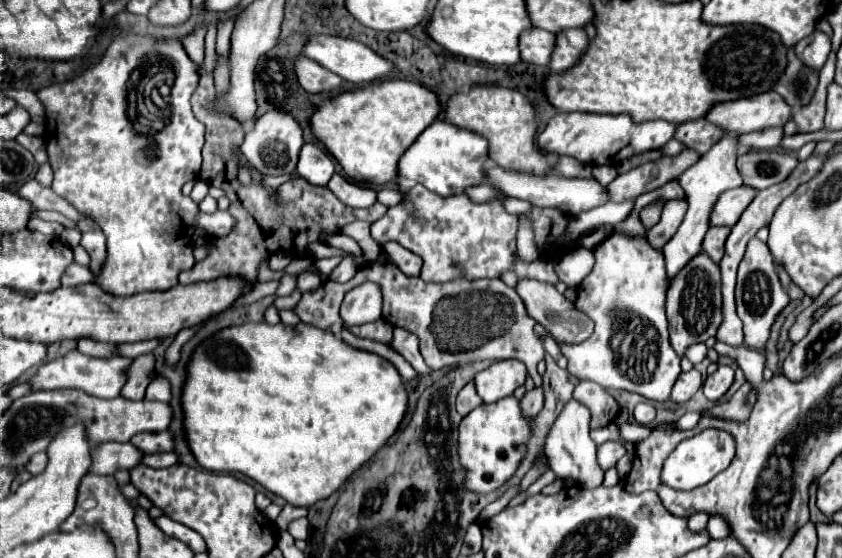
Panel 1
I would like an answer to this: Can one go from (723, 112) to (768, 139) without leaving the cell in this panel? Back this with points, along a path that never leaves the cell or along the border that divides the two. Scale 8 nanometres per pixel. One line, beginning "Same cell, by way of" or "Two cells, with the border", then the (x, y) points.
Two cells, with the border (737, 136), (741, 134), (753, 133), (756, 131), (768, 130), (776, 127), (782, 128)

